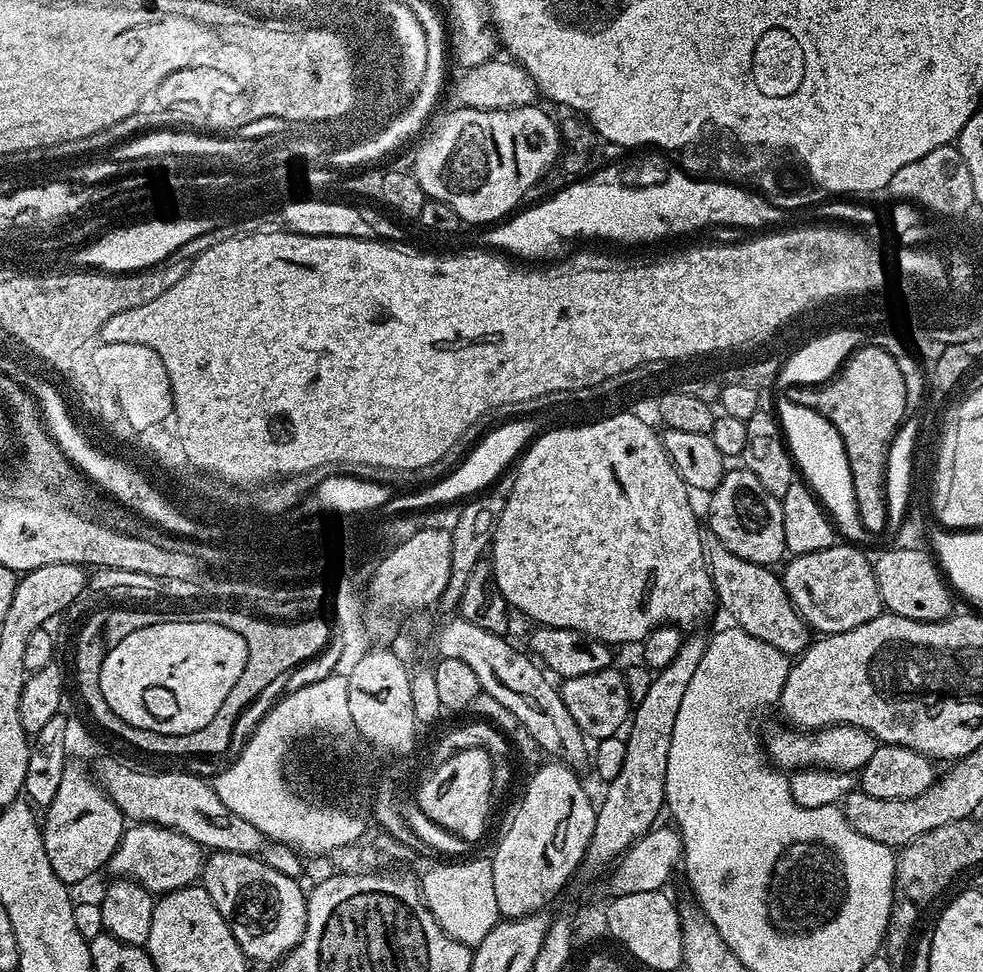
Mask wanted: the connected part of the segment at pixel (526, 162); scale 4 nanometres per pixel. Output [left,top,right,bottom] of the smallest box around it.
[410,104,561,226]

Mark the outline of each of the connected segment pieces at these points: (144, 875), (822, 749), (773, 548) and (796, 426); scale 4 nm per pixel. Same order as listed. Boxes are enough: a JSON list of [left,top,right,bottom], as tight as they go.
[[106,822,205,894],[766,724,878,773],[707,466,785,566],[778,398,870,542]]

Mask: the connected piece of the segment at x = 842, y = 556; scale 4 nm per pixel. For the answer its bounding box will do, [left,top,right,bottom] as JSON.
[782,542,884,634]

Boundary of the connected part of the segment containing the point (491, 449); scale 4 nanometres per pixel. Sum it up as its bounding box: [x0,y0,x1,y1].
[383,418,540,516]

